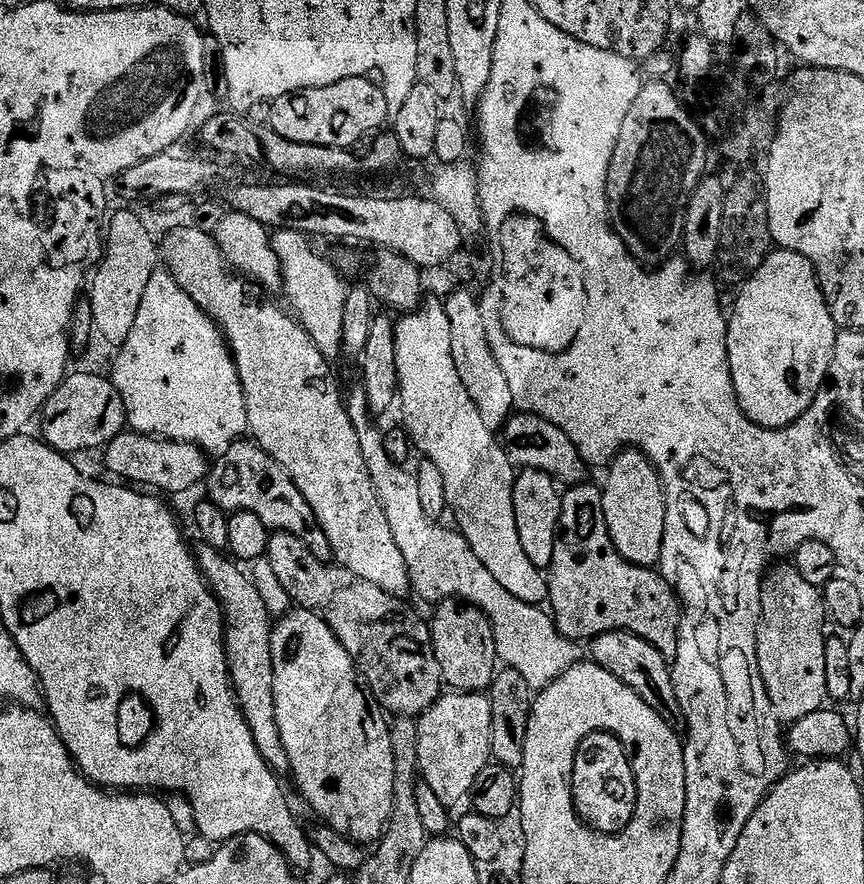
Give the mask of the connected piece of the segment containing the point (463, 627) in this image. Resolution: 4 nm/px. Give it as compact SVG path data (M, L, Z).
M455 598L437 603L435 608L431 651L443 683L457 692L487 693L498 673L498 657L494 651L488 617L471 604Z

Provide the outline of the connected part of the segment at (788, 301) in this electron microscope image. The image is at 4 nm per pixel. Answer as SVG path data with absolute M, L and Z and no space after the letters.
M797 252L794 253L791 260L769 262L766 265L766 270L760 272L760 277L743 283L738 294L740 294L740 297L736 300L736 309L730 312L730 319L728 320L728 370L732 374L732 390L735 403L739 404L743 419L749 425L769 430L788 428L812 405L814 398L829 379L828 367L832 361L832 351L836 345L838 329L832 323L832 316L828 313L828 305L823 292L820 291L820 282L816 279L816 273L812 265L806 258L799 256Z

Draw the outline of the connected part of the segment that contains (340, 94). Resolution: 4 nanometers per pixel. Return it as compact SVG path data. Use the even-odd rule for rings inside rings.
M363 76L346 78L342 82L334 82L334 86L322 86L321 88L307 88L301 92L294 92L290 96L283 96L271 101L271 131L276 132L284 140L298 142L299 144L313 144L323 148L339 148L341 150L351 149L351 144L359 142L363 136L371 134L375 128L380 128L384 124L384 119L389 119L389 101L385 93L380 92L371 84L371 79Z

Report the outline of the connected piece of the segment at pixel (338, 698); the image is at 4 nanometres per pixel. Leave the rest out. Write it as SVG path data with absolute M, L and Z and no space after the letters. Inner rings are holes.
M299 606L275 621L271 646L276 722L301 794L327 827L361 846L379 841L393 813L393 733L370 703L356 664L327 622Z

